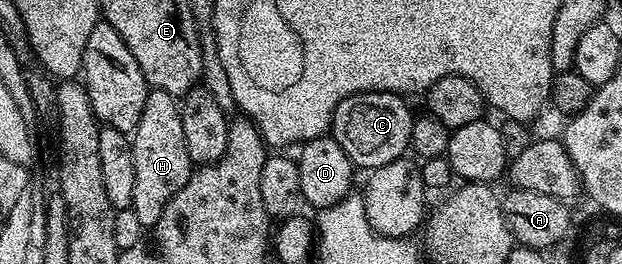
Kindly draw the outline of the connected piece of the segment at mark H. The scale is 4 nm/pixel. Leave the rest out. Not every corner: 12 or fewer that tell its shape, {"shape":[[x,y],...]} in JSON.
{"shape":[[151,89],[130,138],[145,227],[189,183],[180,102]]}

